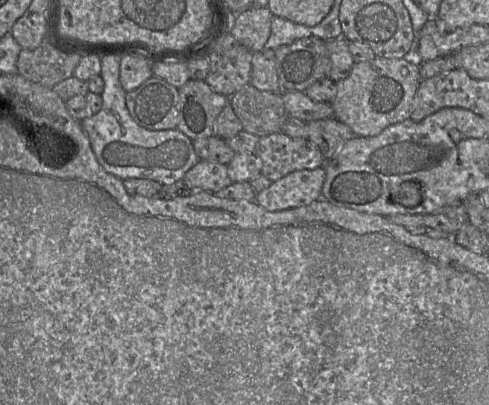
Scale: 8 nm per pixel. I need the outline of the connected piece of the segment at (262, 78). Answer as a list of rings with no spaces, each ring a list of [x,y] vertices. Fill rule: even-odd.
[[[264,48],[253,52],[250,84],[259,90],[281,92],[274,50]]]

